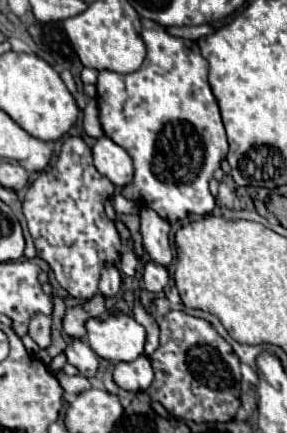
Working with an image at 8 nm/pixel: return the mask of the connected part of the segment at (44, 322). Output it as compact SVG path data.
M35 314L29 322L29 336L39 344L39 348L47 348L51 344L51 316Z

